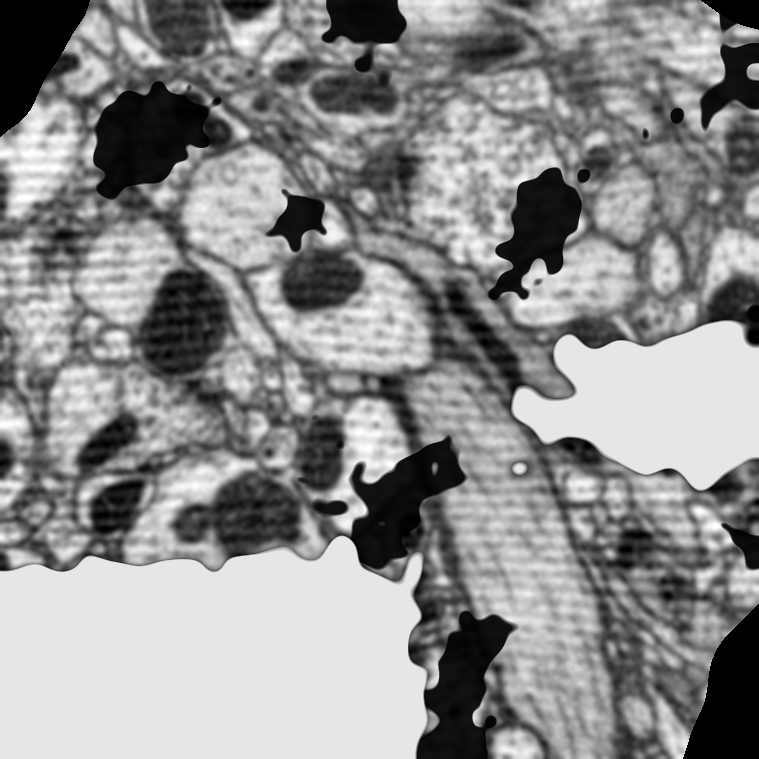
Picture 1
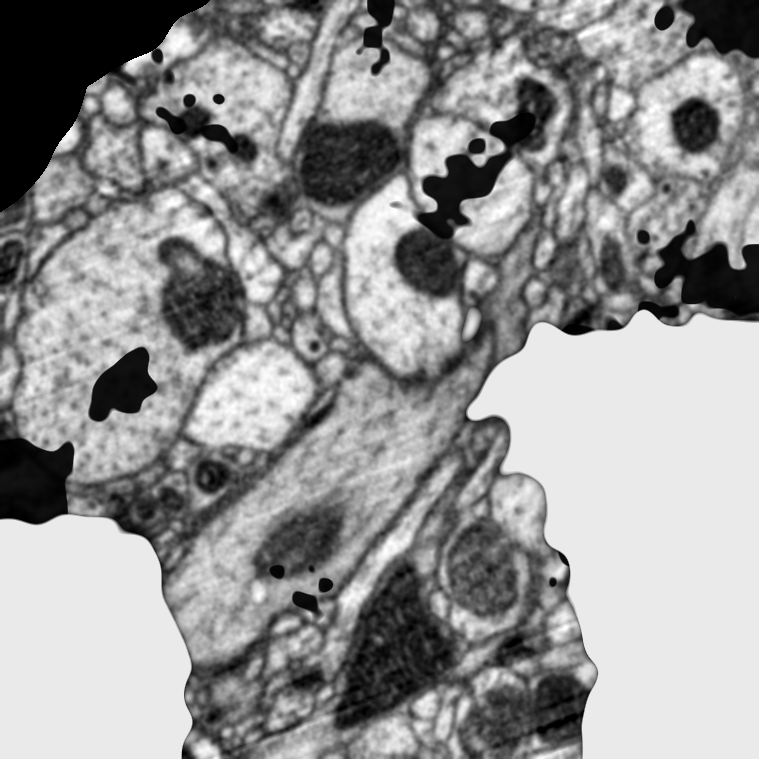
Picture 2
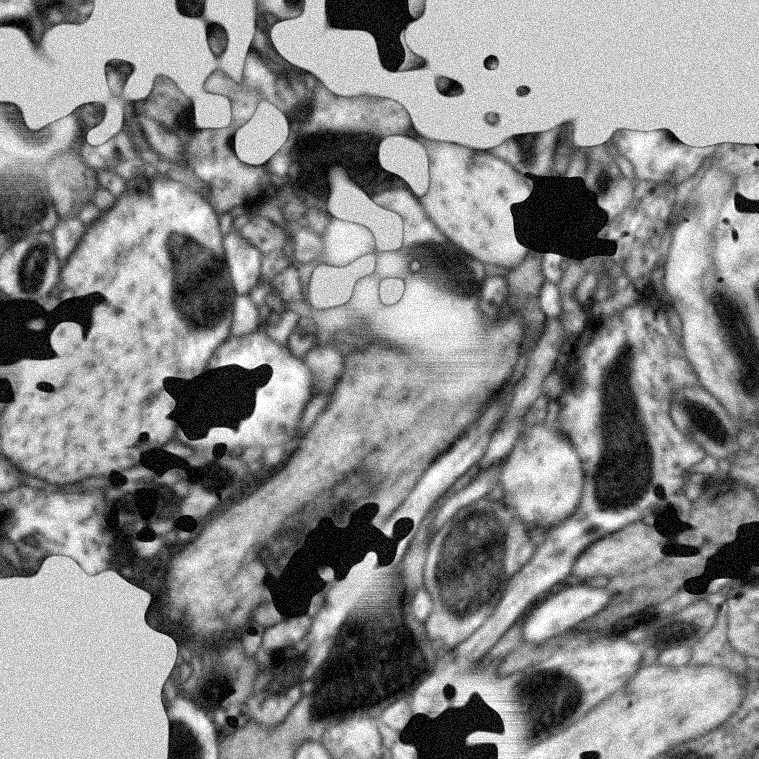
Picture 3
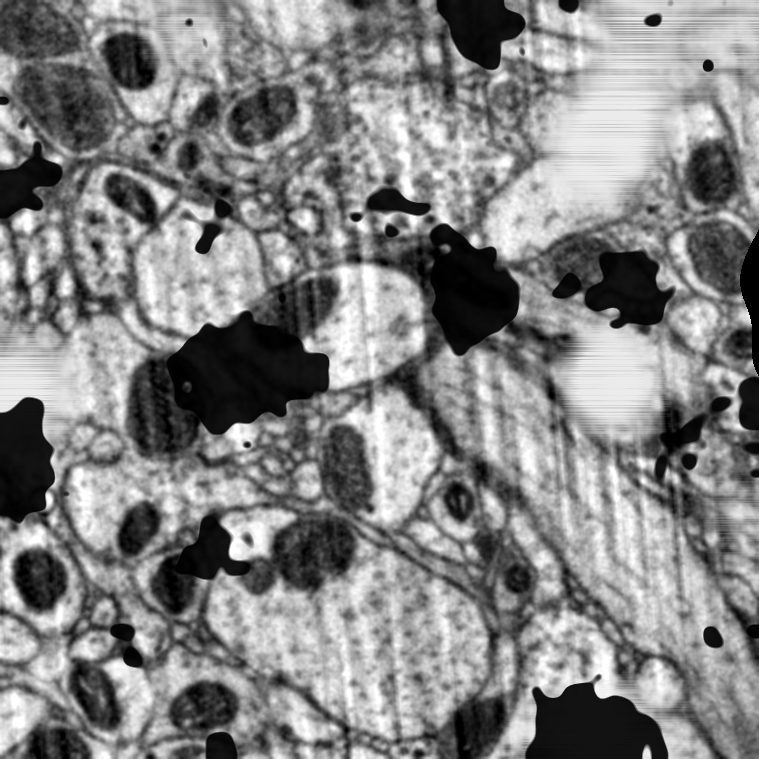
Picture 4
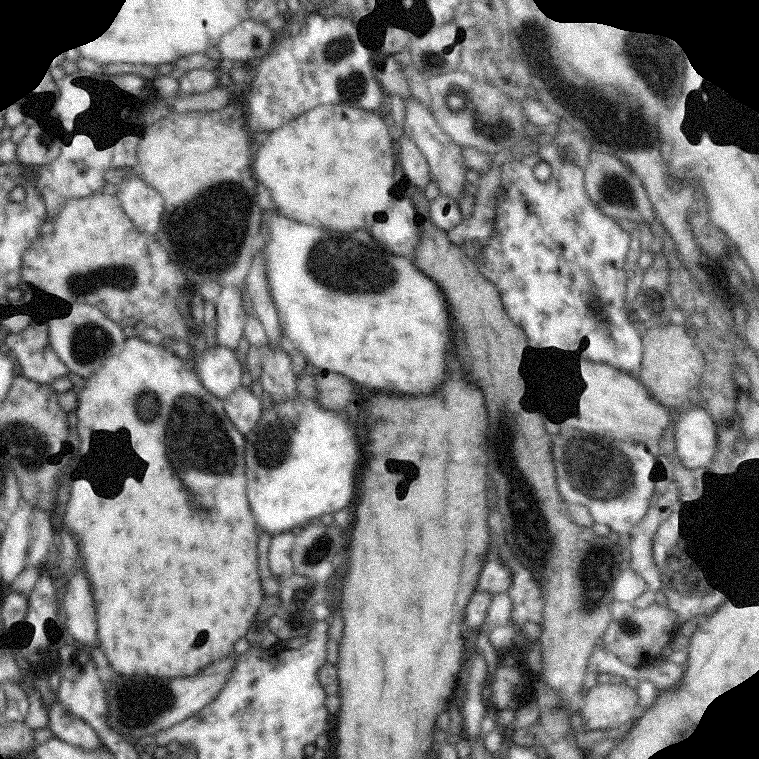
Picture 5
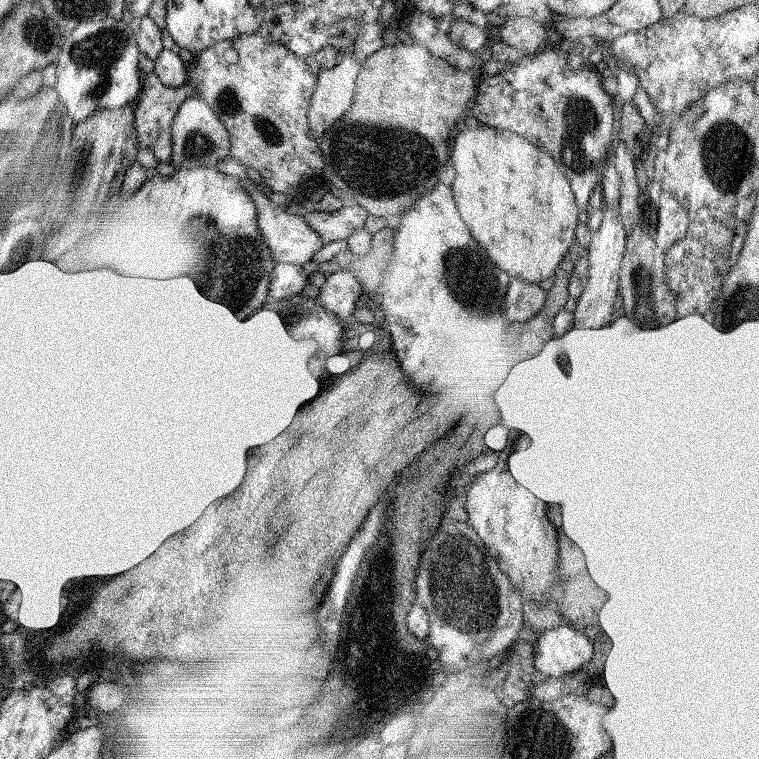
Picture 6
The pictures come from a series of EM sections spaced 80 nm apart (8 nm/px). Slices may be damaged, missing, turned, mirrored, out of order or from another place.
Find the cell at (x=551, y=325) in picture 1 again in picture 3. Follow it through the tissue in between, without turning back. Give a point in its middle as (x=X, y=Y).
(x=542, y=472)

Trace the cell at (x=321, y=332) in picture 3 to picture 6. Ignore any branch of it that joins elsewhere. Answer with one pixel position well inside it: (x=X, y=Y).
(x=369, y=276)

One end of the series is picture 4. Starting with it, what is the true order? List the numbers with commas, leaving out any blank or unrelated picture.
4, 1, 5, 6, 2, 3

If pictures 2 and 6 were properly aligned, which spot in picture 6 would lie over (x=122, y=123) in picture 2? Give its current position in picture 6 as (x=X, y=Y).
(x=165, y=86)

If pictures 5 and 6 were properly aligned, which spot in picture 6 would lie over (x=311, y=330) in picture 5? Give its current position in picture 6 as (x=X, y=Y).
(x=409, y=293)

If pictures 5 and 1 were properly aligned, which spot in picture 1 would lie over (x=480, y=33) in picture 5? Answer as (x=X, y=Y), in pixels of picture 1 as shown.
(x=316, y=31)

